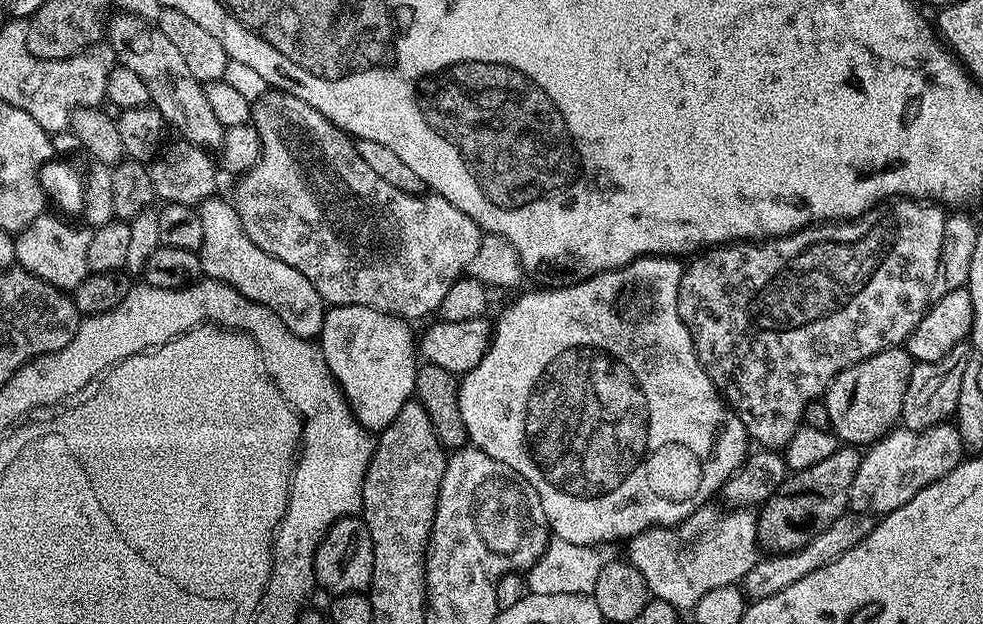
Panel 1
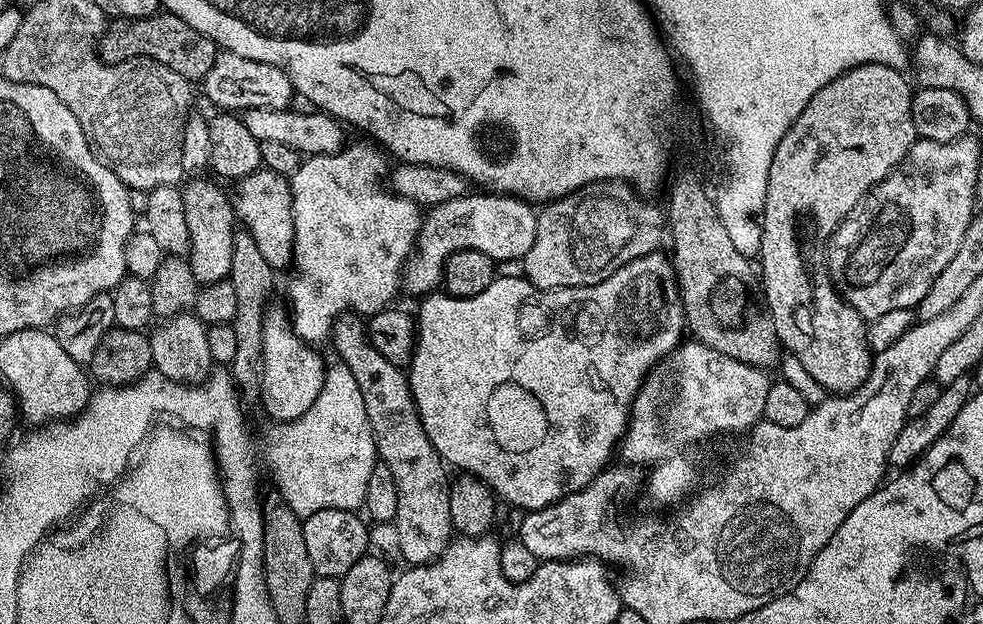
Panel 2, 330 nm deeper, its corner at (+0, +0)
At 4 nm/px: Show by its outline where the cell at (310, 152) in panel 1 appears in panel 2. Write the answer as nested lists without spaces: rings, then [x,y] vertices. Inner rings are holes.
[[[484,190],[469,191],[467,196],[454,198],[450,202],[433,204],[427,209],[420,226],[420,235],[416,247],[402,273],[403,295],[423,298],[429,292],[437,291],[444,278],[444,264],[458,250],[482,250],[491,260],[523,260],[524,256],[534,246],[534,234],[538,234],[537,209],[527,200],[519,200],[516,196],[489,194]]]

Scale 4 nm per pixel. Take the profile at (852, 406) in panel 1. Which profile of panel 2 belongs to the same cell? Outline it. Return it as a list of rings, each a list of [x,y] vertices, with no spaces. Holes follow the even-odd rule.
[[[863,64],[838,78],[834,78],[829,84],[822,86],[822,90],[818,90],[818,94],[814,94],[814,98],[810,98],[810,102],[806,102],[806,110],[802,110],[802,114],[798,114],[794,126],[790,126],[790,130],[786,130],[782,142],[778,142],[778,150],[774,150],[774,162],[770,162],[770,178],[766,182],[766,202],[764,203],[760,229],[760,251],[758,253],[758,272],[762,277],[762,295],[764,303],[771,311],[774,330],[781,345],[787,349],[790,355],[798,358],[798,362],[802,362],[802,366],[806,366],[806,370],[814,377],[814,382],[821,384],[825,393],[828,394],[847,394],[854,391],[855,388],[862,387],[872,369],[874,352],[868,345],[868,324],[858,314],[858,310],[854,310],[854,306],[850,306],[841,298],[836,285],[832,283],[832,278],[828,274],[825,248],[835,234],[838,225],[860,205],[860,201],[868,195],[875,184],[882,182],[891,172],[899,168],[908,151],[916,145],[918,137],[912,121],[914,89],[908,85],[908,80],[904,75],[905,73],[901,69],[891,68],[885,64]]]

